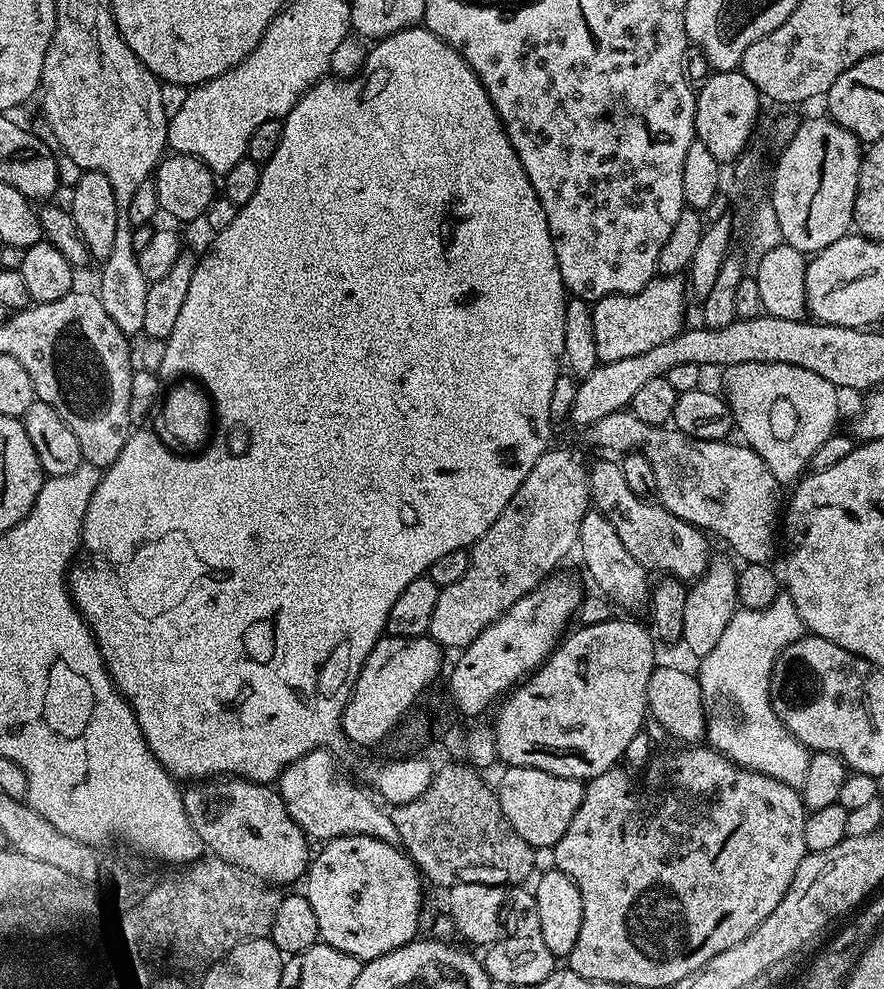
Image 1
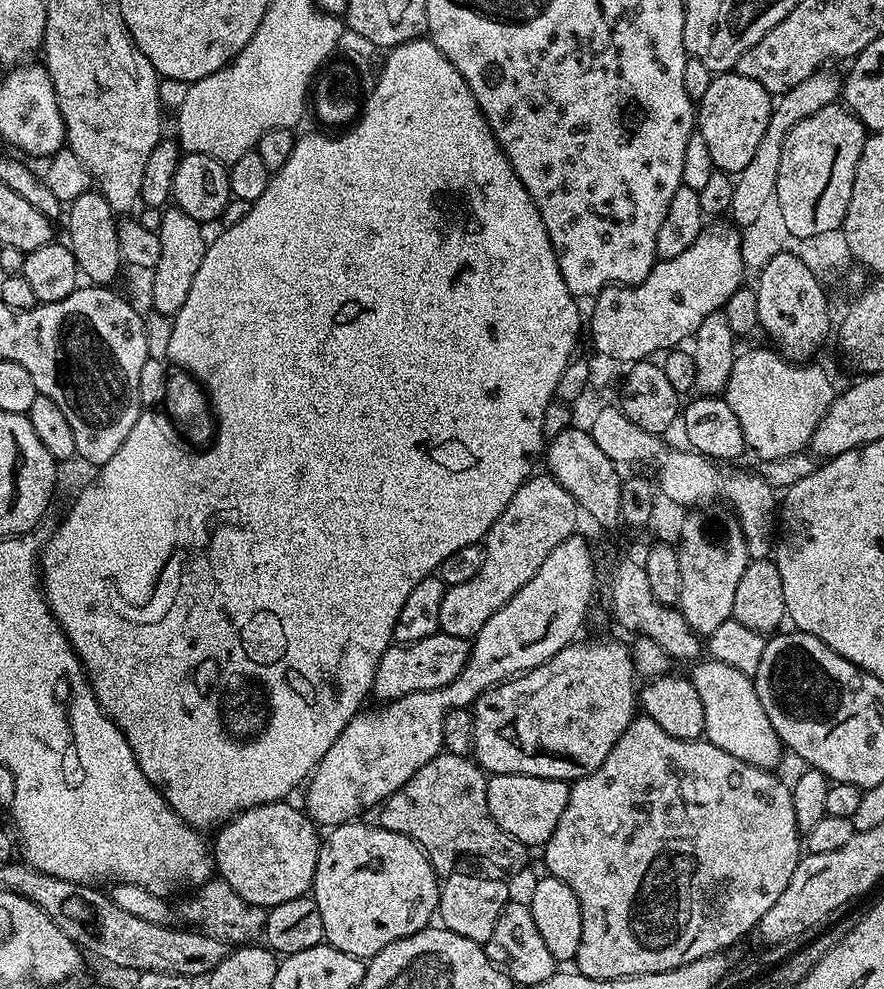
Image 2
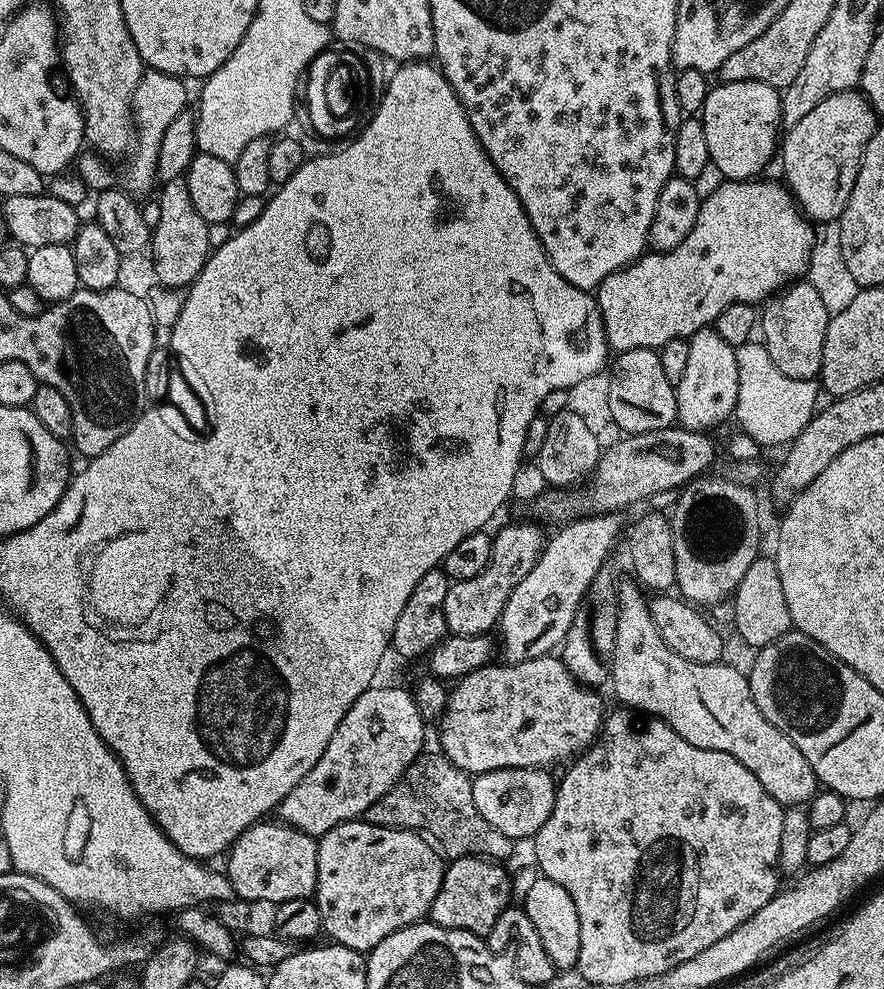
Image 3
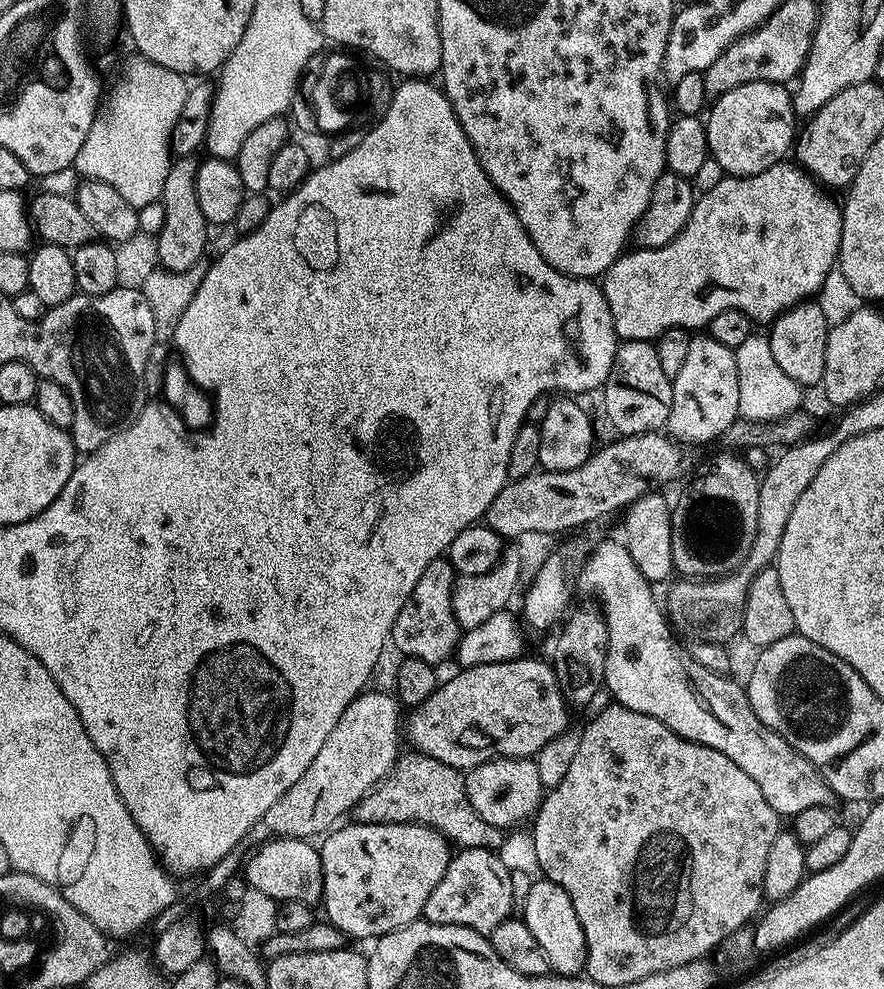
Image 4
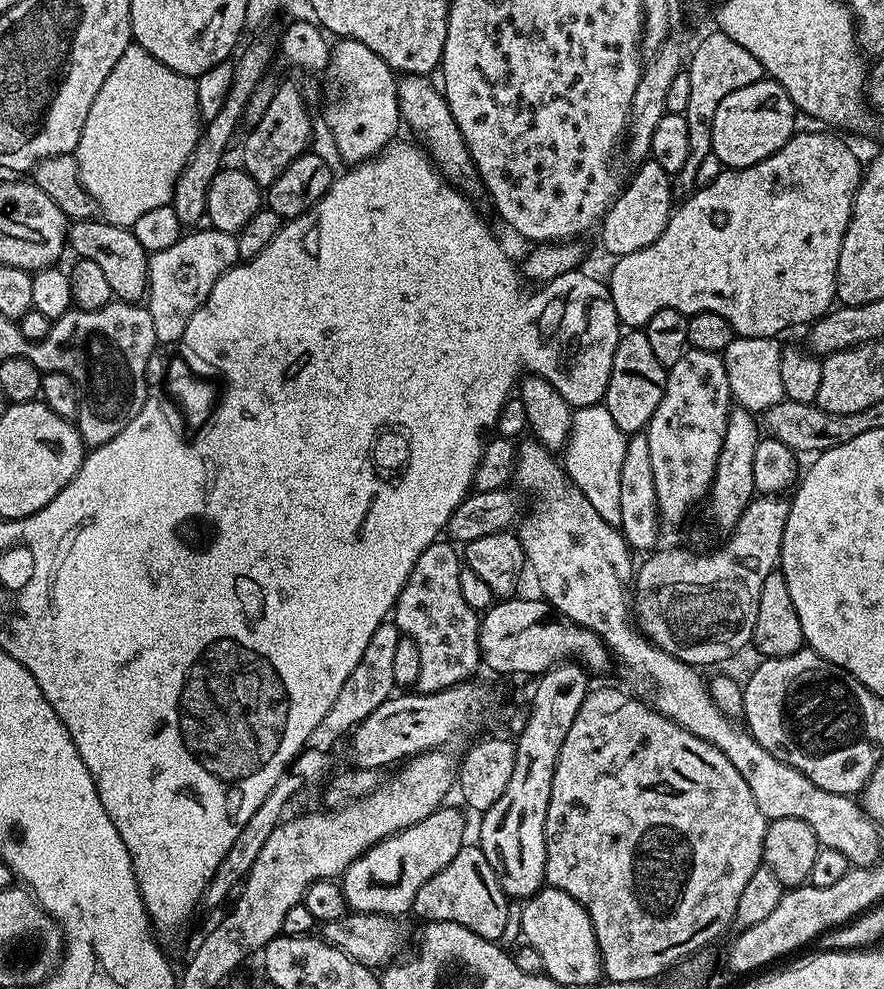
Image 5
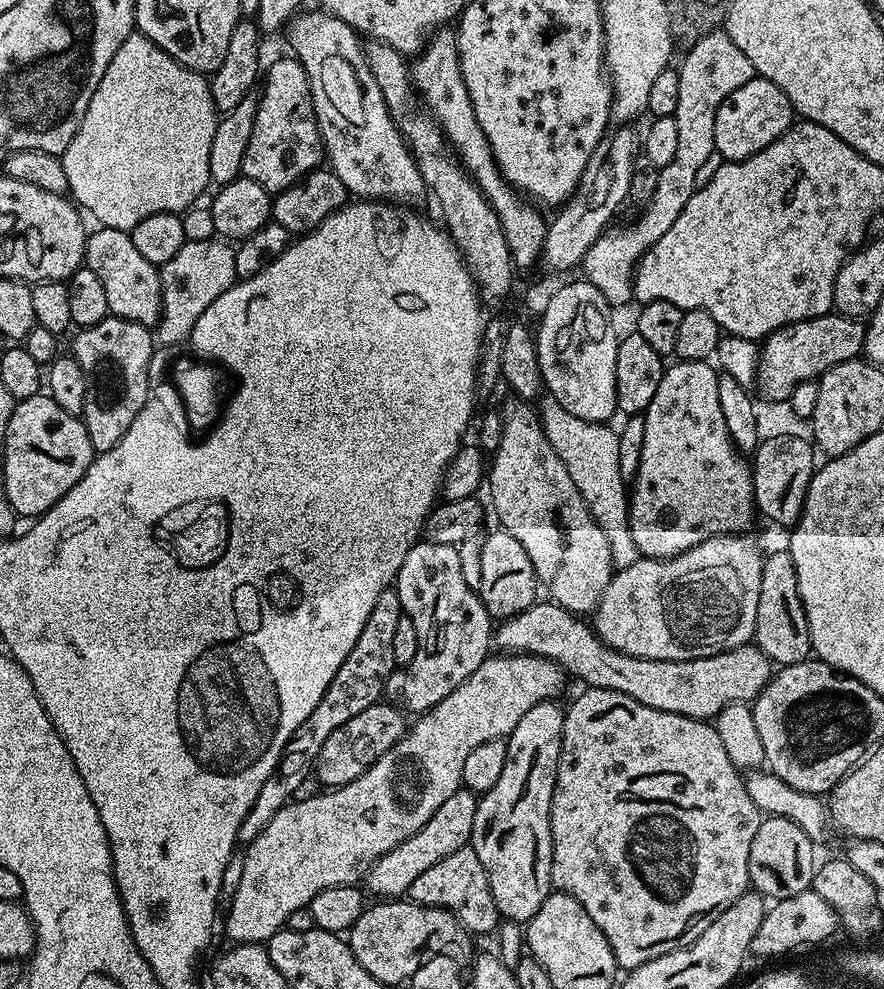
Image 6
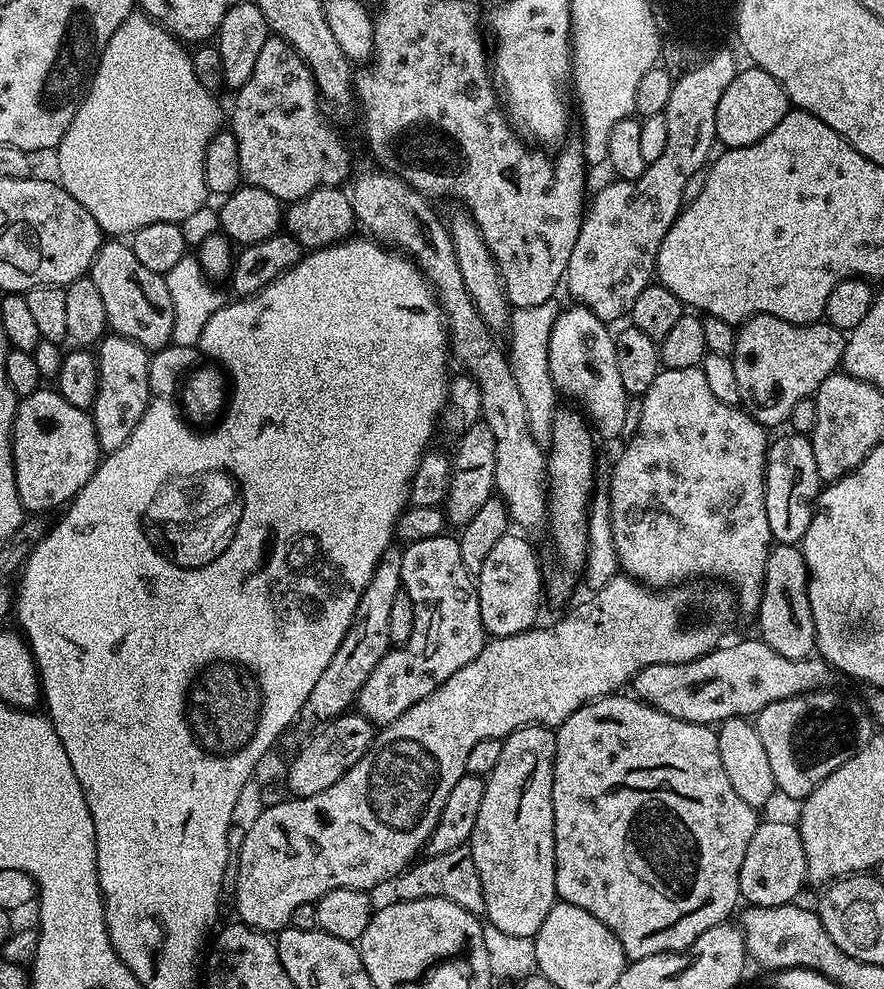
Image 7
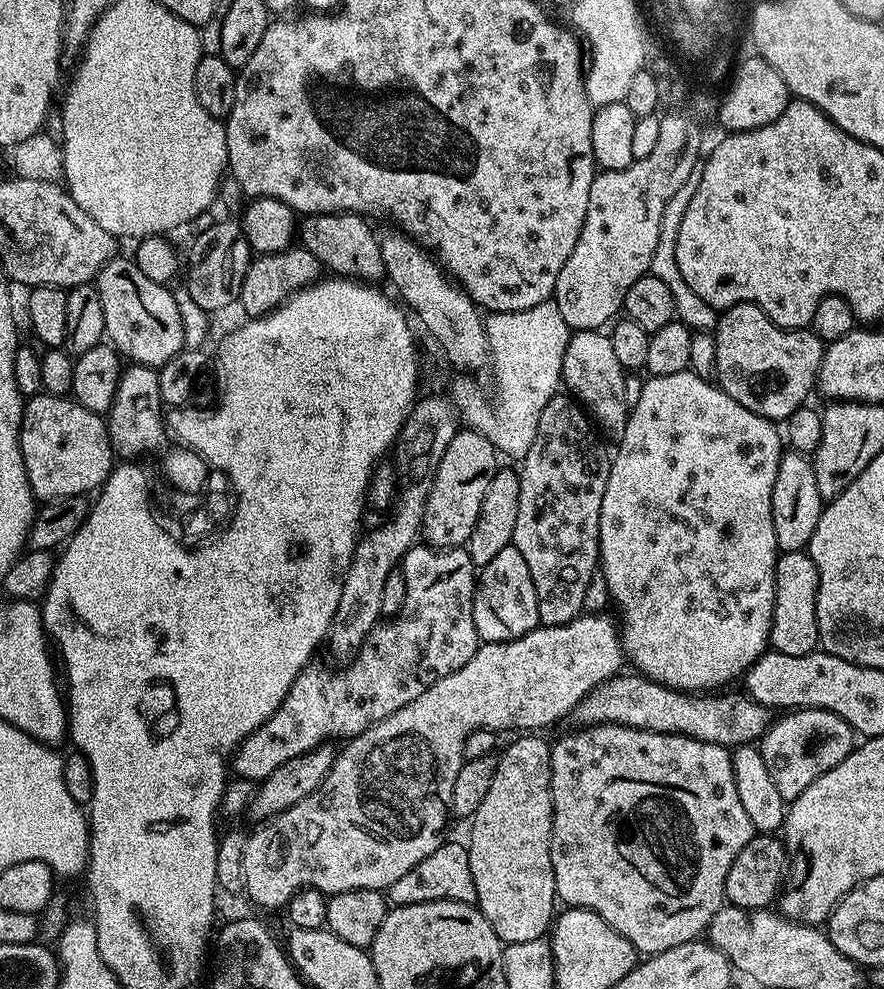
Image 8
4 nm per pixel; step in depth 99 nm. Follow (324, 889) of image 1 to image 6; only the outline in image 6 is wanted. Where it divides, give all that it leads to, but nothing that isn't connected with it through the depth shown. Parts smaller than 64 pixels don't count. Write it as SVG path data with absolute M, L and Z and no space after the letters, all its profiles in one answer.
M463 786L454 794L450 794L450 798L446 798L446 802L442 802L442 806L434 810L430 822L426 822L426 826L422 826L418 834L410 834L406 842L394 846L394 850L390 850L382 858L378 858L378 862L372 864L366 877L366 885L368 884L369 888L367 891L369 893L372 891L376 898L403 897L408 891L410 882L414 882L418 874L430 870L434 862L442 862L442 858L454 854L454 850L469 847L474 830L477 799L477 793Z

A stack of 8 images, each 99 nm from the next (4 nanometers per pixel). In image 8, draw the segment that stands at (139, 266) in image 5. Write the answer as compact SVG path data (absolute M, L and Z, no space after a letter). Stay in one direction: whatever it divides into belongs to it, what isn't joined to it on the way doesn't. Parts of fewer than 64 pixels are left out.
M135 259L111 260L94 281L102 298L102 318L107 339L125 361L159 370L170 358L185 351L182 314L171 287L146 278Z

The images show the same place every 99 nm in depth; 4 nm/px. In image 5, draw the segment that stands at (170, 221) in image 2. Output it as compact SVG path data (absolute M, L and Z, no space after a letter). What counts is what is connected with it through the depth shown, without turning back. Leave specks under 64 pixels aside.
M260 40L257 44L252 44L244 53L239 53L240 61L235 61L232 67L232 81L230 82L230 91L226 94L226 102L222 105L222 110L218 113L218 118L207 121L203 125L200 141L194 146L182 174L178 174L178 182L174 186L172 195L172 209L181 225L196 226L205 219L208 207L206 206L206 194L210 190L210 182L220 172L225 163L224 151L228 148L228 143L232 140L232 135L236 132L236 127L240 128L243 121L243 112L246 110L246 104L253 94L255 87L262 82L264 75L269 73L268 63L274 58L274 52L268 49L268 44Z

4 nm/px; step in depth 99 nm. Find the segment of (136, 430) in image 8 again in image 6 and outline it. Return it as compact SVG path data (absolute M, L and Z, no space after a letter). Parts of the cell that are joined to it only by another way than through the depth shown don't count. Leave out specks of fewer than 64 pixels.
M111 314L102 322L89 328L79 329L75 334L77 336L72 340L70 352L75 356L78 366L82 366L88 383L86 406L82 419L90 434L92 451L99 454L118 446L122 434L126 434L126 430L130 430L130 422L134 422L138 410L142 410L142 406L148 401L150 395L148 367L154 351L154 336L146 326L142 326L138 322L123 320Z

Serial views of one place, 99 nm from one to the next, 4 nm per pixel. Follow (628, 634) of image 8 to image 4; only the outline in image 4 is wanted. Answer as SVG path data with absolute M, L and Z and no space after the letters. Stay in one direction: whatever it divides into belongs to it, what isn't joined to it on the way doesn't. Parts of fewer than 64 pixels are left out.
M707 334L693 335L682 370L678 370L678 374L672 377L667 435L681 445L708 444L711 440L719 441L727 427L739 416L738 366L735 351L722 346L722 342L714 342L714 338Z

